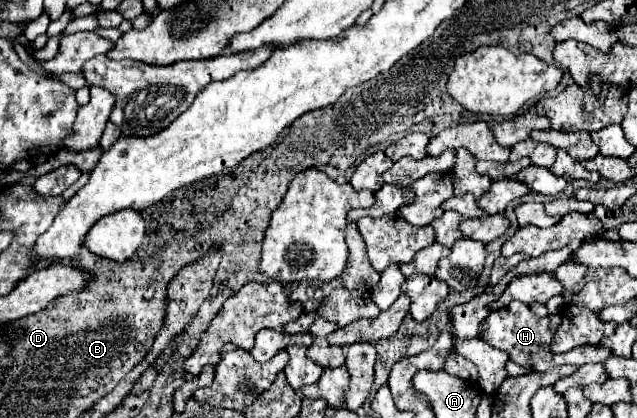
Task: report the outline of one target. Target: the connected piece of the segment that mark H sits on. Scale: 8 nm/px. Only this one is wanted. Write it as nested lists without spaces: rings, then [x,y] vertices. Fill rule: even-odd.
[[[512,301],[510,305],[506,305],[504,309],[492,311],[482,323],[480,323],[480,337],[484,341],[488,341],[492,347],[504,351],[510,355],[510,359],[522,367],[528,367],[530,371],[536,373],[544,373],[550,371],[554,367],[560,365],[574,365],[574,367],[582,367],[586,363],[604,363],[610,353],[604,347],[592,345],[592,347],[576,347],[570,349],[568,353],[552,353],[550,351],[550,337],[554,337],[554,331],[561,323],[560,314],[547,315],[545,317],[536,317],[528,305],[520,303],[520,301]]]

